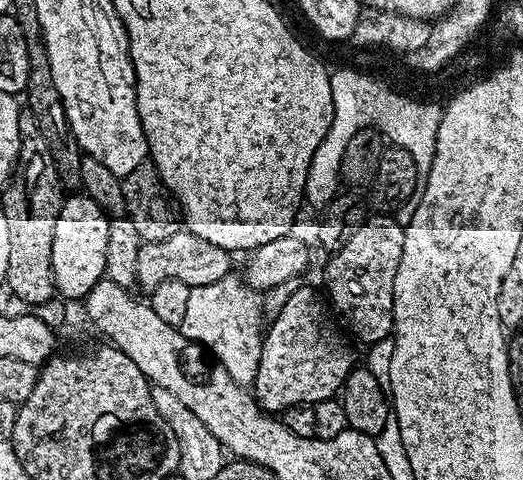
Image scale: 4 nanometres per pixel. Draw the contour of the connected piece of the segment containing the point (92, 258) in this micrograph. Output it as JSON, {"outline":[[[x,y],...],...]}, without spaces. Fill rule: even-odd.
{"outline":[[[69,195],[62,200],[59,219],[55,219],[55,240],[51,243],[53,287],[71,300],[80,302],[105,277],[107,267],[107,231],[110,216],[84,195]]]}

